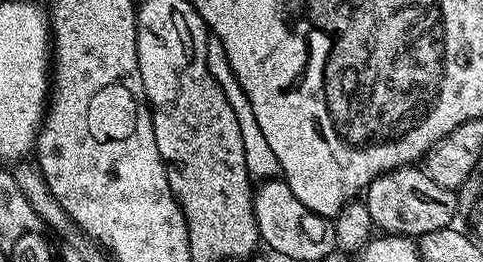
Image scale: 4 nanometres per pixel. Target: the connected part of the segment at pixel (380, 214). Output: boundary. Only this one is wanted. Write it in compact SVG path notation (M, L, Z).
M418 165L397 167L395 171L386 171L372 180L364 192L364 202L371 215L373 226L387 235L407 237L420 237L424 233L432 233L436 229L451 226L455 222L454 210L458 207L458 197L455 192L436 185L436 181L432 181L432 177L428 177L428 173Z

